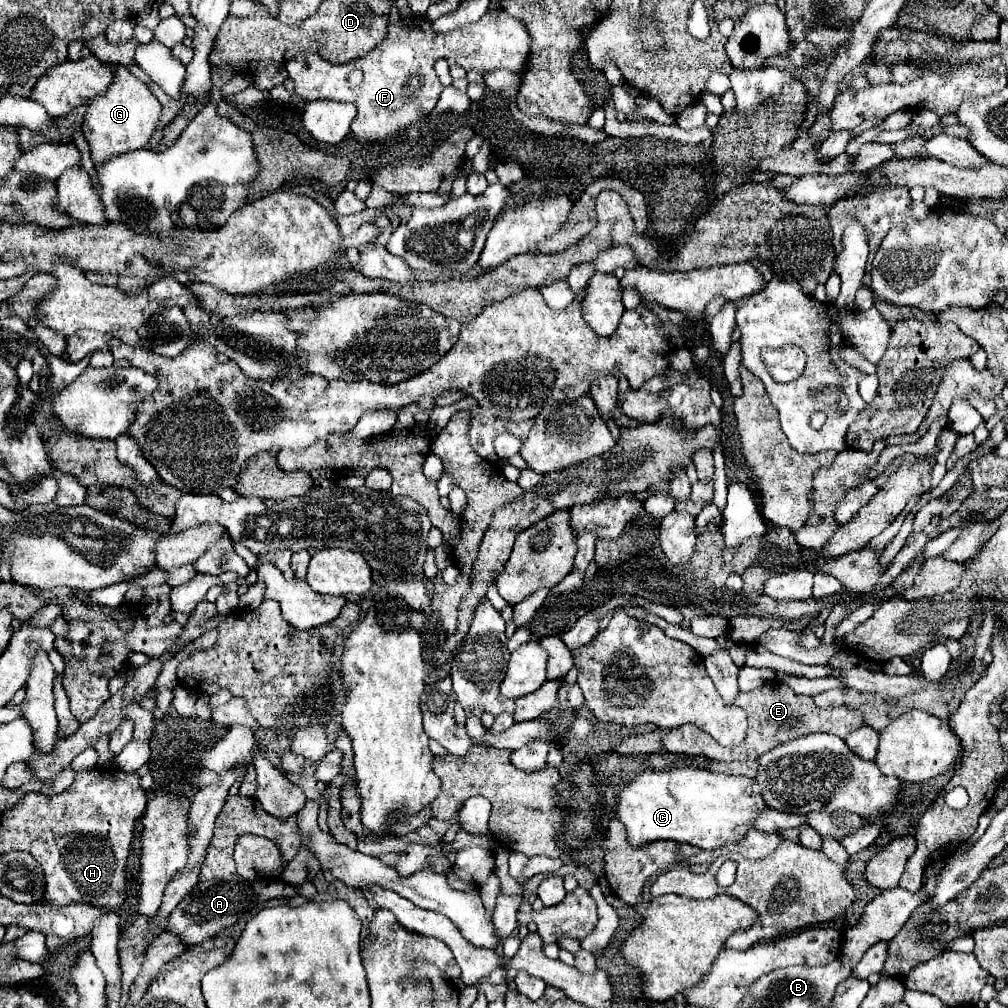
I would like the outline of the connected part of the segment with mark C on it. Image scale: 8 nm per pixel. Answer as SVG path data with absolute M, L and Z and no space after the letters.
M671 768L671 770L645 770L637 774L629 784L623 786L617 800L615 816L621 820L627 832L627 842L633 848L643 848L659 840L673 840L679 844L691 844L701 850L715 850L723 844L739 842L749 828L753 828L753 818L767 804L761 796L745 794L745 788L751 786L749 778L729 776L729 774L713 774L703 768Z

